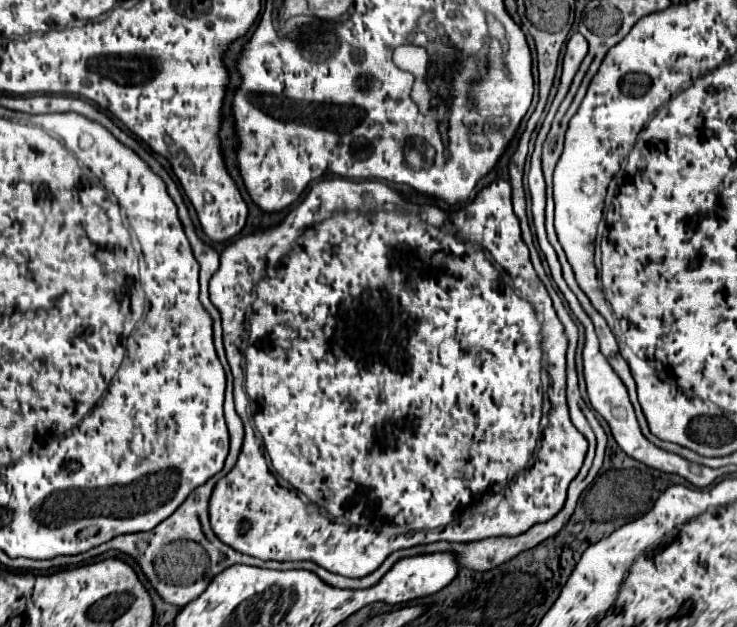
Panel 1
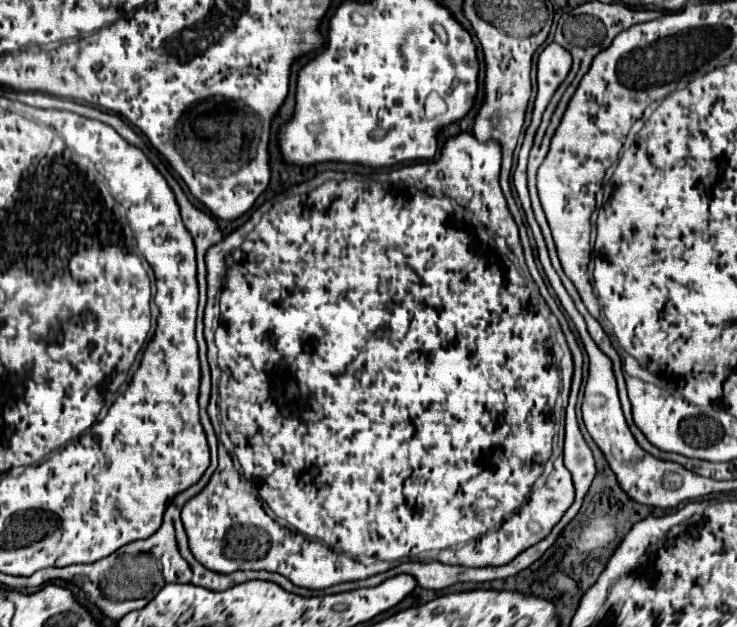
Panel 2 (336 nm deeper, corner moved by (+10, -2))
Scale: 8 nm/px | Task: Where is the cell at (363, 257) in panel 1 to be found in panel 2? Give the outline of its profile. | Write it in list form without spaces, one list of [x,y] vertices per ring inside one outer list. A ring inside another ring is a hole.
[[[462,132],[446,140],[440,158],[434,162],[421,162],[392,172],[364,176],[364,180],[358,175],[353,177],[350,173],[335,171],[317,173],[315,177],[318,175],[326,182],[306,194],[288,196],[280,202],[274,202],[272,208],[256,224],[256,228],[248,232],[246,238],[239,230],[229,234],[229,250],[236,249],[236,252],[232,252],[232,264],[226,272],[226,280],[224,280],[224,268],[226,268],[228,250],[224,242],[212,246],[206,252],[206,264],[214,266],[214,268],[206,268],[208,304],[204,310],[204,336],[208,344],[208,364],[212,372],[212,394],[208,404],[208,416],[216,432],[220,432],[220,416],[222,416],[222,424],[234,444],[234,454],[240,460],[244,478],[250,484],[244,484],[240,474],[234,470],[228,451],[219,444],[216,471],[206,484],[206,488],[200,494],[196,494],[192,500],[188,500],[182,508],[182,522],[190,542],[190,552],[204,568],[214,570],[218,574],[230,574],[236,570],[268,570],[286,576],[296,586],[322,590],[340,582],[354,582],[368,578],[376,572],[386,570],[382,568],[382,562],[398,562],[408,556],[410,558],[420,556],[422,560],[424,556],[434,554],[436,562],[472,566],[472,568],[504,566],[520,552],[524,552],[524,548],[530,548],[532,544],[544,540],[548,532],[552,532],[552,528],[560,522],[562,514],[572,506],[575,488],[571,474],[564,465],[563,455],[556,458],[554,472],[548,476],[544,488],[530,492],[536,478],[542,476],[546,460],[552,456],[554,426],[550,426],[550,416],[553,422],[565,419],[574,364],[557,318],[550,311],[529,275],[520,244],[518,226],[506,206],[504,194],[498,184],[500,160],[502,160],[502,148],[496,140],[478,142],[470,132]],[[300,208],[304,208],[304,256],[300,256]],[[264,504],[276,514],[276,518],[282,518],[286,526],[266,516]],[[358,556],[370,556],[378,562],[362,564],[356,560]]]

